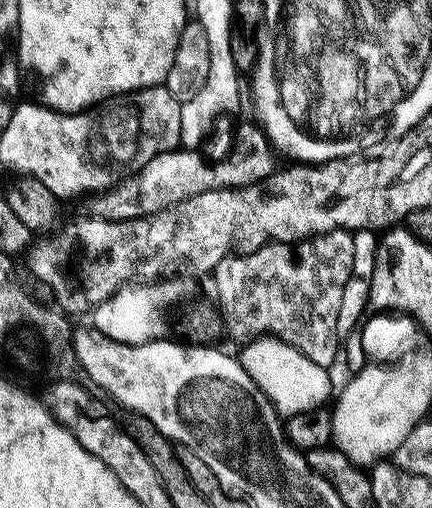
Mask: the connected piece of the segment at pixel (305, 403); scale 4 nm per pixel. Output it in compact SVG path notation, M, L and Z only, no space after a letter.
M272 336L252 339L246 346L249 347L239 354L240 364L260 390L269 395L279 415L307 412L316 406L325 406L330 401L330 371L319 364L311 364L311 360L307 360L307 356L300 354L294 346Z

